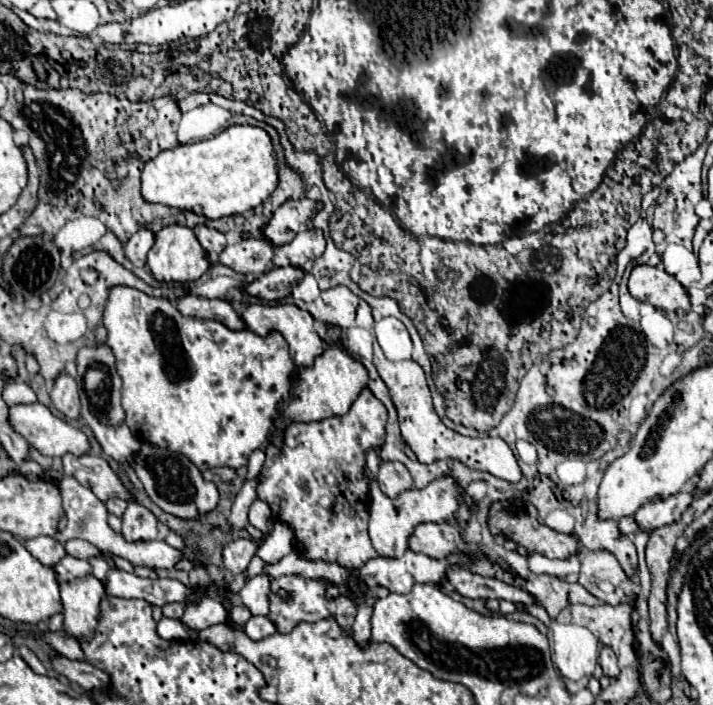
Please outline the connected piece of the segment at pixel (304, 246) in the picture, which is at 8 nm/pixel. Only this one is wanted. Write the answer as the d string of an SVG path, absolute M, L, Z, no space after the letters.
M305 229L297 233L297 237L275 249L273 263L277 267L287 267L287 265L297 265L307 269L317 257L321 257L325 251L325 237L321 229Z

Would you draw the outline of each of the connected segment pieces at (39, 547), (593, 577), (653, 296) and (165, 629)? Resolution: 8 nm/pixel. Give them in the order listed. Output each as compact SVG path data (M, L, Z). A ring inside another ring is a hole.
M37 537L31 541L25 541L25 547L31 555L35 555L47 567L55 567L67 555L65 547L53 537Z
M591 551L581 559L579 583L603 603L635 603L635 595L621 589L623 581L629 581L629 577L617 559L607 551Z
M635 265L629 277L629 291L635 299L647 301L663 311L689 311L691 301L685 287L665 269Z
M163 617L159 623L157 623L157 633L167 639L167 641L185 641L185 639L193 639L197 637L197 633L191 633L181 621L177 619L167 619Z

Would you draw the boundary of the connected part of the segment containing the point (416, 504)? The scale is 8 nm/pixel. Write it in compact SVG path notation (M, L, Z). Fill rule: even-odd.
M367 473L369 479L369 537L377 553L383 557L401 557L409 549L409 539L417 525L421 523L451 523L461 519L461 507L465 507L469 495L455 481L453 475L441 475L433 479L423 489L407 489L395 499L389 499L377 485L377 481Z

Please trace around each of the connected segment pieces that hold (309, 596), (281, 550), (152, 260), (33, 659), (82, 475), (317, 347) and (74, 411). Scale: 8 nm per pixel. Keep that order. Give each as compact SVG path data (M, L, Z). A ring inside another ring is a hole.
M281 575L281 577L273 577L271 585L269 585L269 603L271 603L271 611L269 611L269 619L275 623L279 633L291 633L297 625L301 623L317 623L321 619L333 617L343 635L351 635L353 633L353 623L355 623L355 615L357 615L357 605L351 597L347 595L339 595L333 599L327 599L327 587L331 587L333 583L327 579L307 579L301 575ZM279 589L285 589L285 597L279 595Z
M277 521L271 535L259 547L259 557L267 563L277 563L281 557L295 549L295 531L283 521Z
M169 225L157 233L157 241L147 255L147 267L155 275L157 281L195 281L209 269L207 251L201 247L199 239L195 237L193 229L183 225Z
M21 645L19 649L21 657L24 659L24 661L35 671L37 674L46 675L47 669L45 665L38 659L38 657L29 649L29 647L25 647L25 645Z
M65 455L63 457L63 469L65 475L77 479L81 485L89 487L103 503L111 497L119 497L125 501L135 501L133 493L121 483L117 473L109 467L109 463L103 457L97 455Z
M255 303L255 305L247 305L245 307L245 311L241 313L241 319L257 335L265 335L271 329L277 329L285 337L285 341L289 345L289 355L295 361L295 365L299 365L299 367L301 365L313 365L313 359L317 355L321 355L321 351L325 349L325 343L321 341L321 337L313 329L313 317L311 317L311 313L299 309L297 305L289 305L289 303L259 305L259 303Z
M69 373L57 375L55 387L51 391L51 401L65 417L69 419L79 417L81 403L79 403L79 393L77 393L77 383Z

